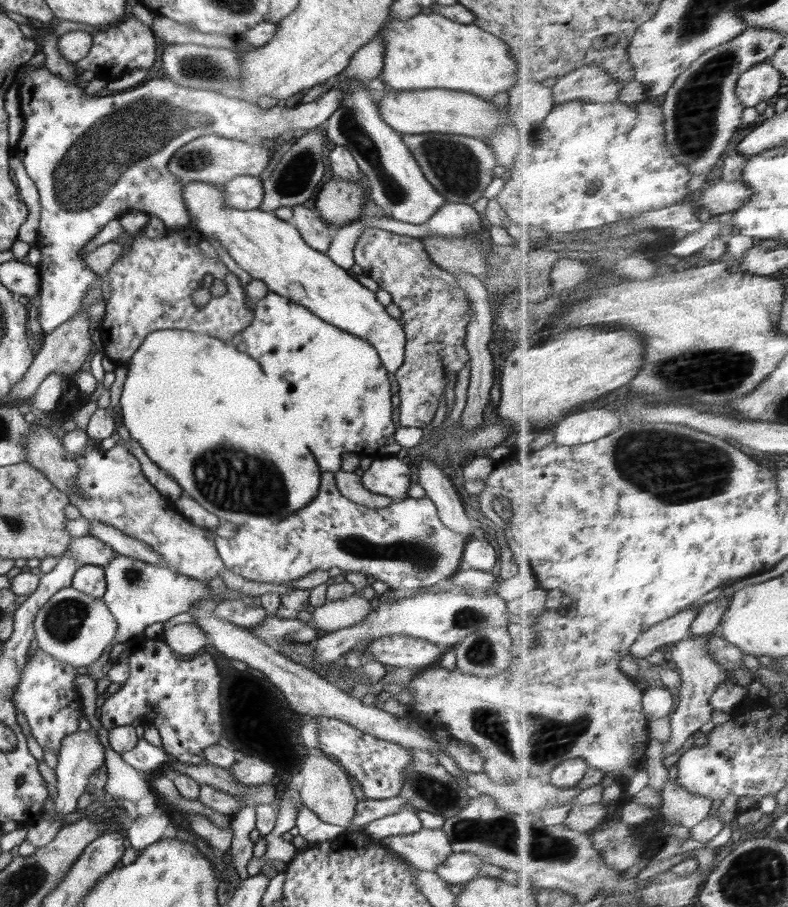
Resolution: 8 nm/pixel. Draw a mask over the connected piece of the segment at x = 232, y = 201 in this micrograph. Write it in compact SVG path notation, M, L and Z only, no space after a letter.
M236 175L224 186L224 200L232 208L258 209L262 204L264 191L259 177Z

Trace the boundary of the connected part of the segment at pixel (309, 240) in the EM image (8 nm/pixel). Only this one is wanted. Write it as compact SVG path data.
M296 205L292 210L293 215L288 222L298 230L310 248L325 253L333 239L333 229L310 208Z

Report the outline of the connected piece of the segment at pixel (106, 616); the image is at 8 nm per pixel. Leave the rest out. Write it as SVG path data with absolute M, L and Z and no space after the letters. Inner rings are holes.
M72 586L61 588L40 607L33 627L35 648L75 668L96 662L117 633L116 619L103 599L93 599Z

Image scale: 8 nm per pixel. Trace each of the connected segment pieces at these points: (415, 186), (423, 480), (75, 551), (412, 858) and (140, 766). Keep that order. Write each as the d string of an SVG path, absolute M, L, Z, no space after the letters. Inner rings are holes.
M346 79L339 83L334 83L333 88L345 88L347 93L341 100L340 106L334 114L328 118L328 128L326 128L326 138L349 150L355 162L359 164L360 170L364 173L368 182L371 199L380 207L384 216L393 218L404 223L424 224L447 200L440 196L439 192L426 180L419 164L410 154L408 147L402 140L402 134L392 127L389 127L380 116L377 102L368 93L368 84L365 81L356 79Z
M424 460L417 474L418 484L426 491L425 496L436 506L438 518L444 526L465 536L466 541L476 537L478 534L474 534L474 530L482 530L482 524L468 518L446 470L440 470L434 462Z
M90 534L73 538L68 545L67 552L72 553L73 559L80 565L94 565L104 567L115 556L115 550Z
M424 827L414 834L382 838L380 845L408 860L415 869L426 872L435 871L453 853L442 829Z
M144 737L137 740L137 745L132 750L120 752L120 756L126 764L139 770L142 775L151 774L150 772L154 772L154 770L161 770L168 763L166 749L160 749L160 747L148 743Z

